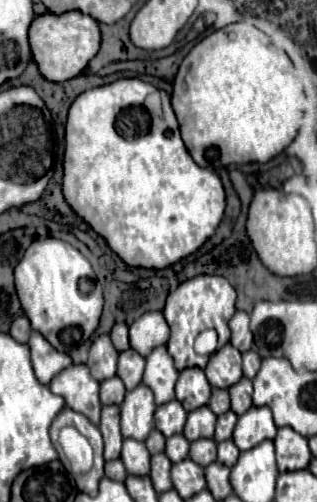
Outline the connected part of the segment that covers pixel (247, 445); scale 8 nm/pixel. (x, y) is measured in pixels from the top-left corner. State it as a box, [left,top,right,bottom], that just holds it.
[233,406,277,452]

